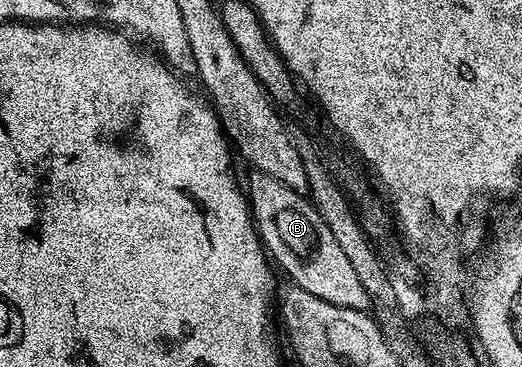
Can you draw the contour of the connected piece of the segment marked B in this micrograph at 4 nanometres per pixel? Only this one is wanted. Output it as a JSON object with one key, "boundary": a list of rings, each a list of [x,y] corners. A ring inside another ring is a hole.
{"boundary":[[[254,169],[247,173],[241,179],[241,190],[247,196],[247,205],[251,209],[259,241],[273,260],[274,266],[280,272],[283,270],[294,286],[305,289],[305,293],[313,293],[313,297],[321,301],[329,301],[345,309],[370,312],[372,300],[369,293],[358,281],[352,262],[337,245],[332,230],[325,225],[311,199],[267,173]]]}

